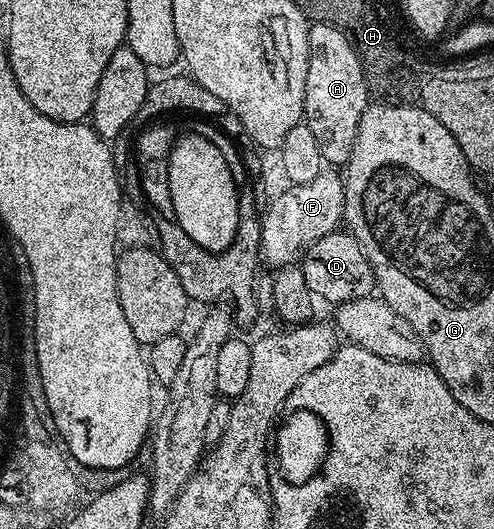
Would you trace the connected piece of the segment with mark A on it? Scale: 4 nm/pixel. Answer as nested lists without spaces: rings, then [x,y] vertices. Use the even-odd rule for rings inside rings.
[[[312,22],[307,29],[309,57],[305,73],[303,117],[313,132],[324,164],[346,165],[353,153],[355,123],[363,107],[363,84],[358,63],[345,42],[345,33],[333,24]]]

